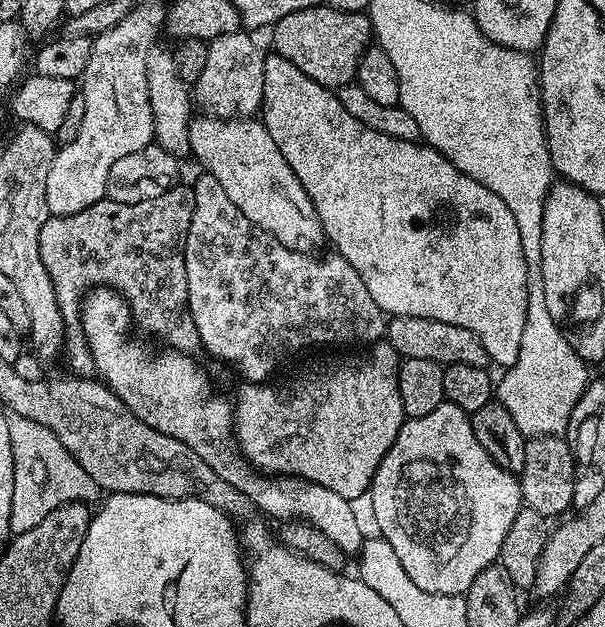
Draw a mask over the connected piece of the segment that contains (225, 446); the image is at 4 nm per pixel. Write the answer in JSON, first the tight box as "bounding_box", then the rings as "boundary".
{"bounding_box":[80,287,364,554],"boundary":[[[104,287],[87,292],[80,319],[82,334],[94,359],[94,372],[121,398],[129,412],[140,418],[140,422],[196,450],[196,454],[200,454],[220,478],[226,479],[236,490],[243,491],[254,506],[262,507],[278,522],[289,522],[297,517],[316,526],[320,534],[332,538],[340,550],[348,554],[362,551],[364,539],[352,514],[350,501],[336,494],[336,490],[294,478],[263,478],[245,459],[236,455],[232,447],[234,409],[231,401],[222,396],[210,396],[210,384],[205,374],[198,372],[191,355],[170,350],[164,353],[166,355],[154,356],[150,360],[148,349],[129,340],[122,332],[132,328],[130,308],[118,292]]]}

